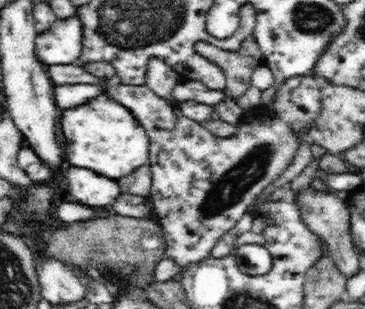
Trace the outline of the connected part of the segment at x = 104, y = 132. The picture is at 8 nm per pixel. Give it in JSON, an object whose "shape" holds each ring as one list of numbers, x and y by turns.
{"shape":[[107,94,91,98,91,102,85,102,83,106,62,110,60,124,67,140,65,162,69,162,71,166,89,168,109,178,121,178,149,162,150,140,147,131,143,125,135,122,131,110,127,110]]}

